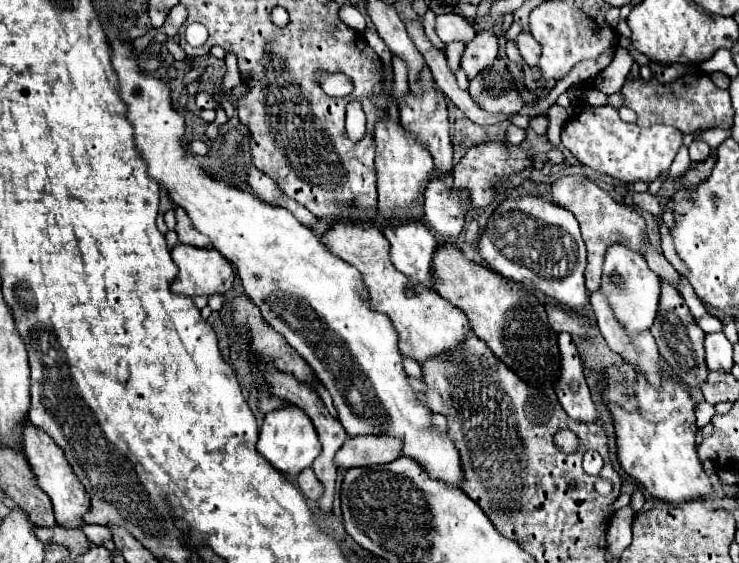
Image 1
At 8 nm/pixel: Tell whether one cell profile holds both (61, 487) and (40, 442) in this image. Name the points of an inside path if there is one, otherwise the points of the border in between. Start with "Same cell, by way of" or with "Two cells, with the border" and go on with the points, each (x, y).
Same cell, by way of (49, 465)

